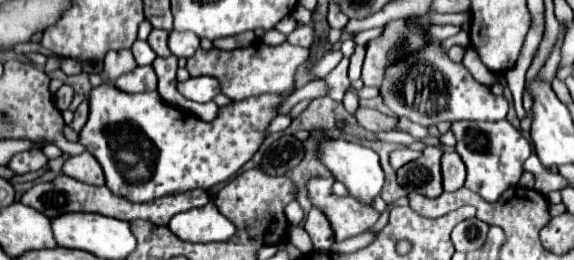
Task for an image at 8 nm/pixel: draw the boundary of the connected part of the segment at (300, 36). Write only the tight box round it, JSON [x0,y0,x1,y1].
[288,23,314,49]

